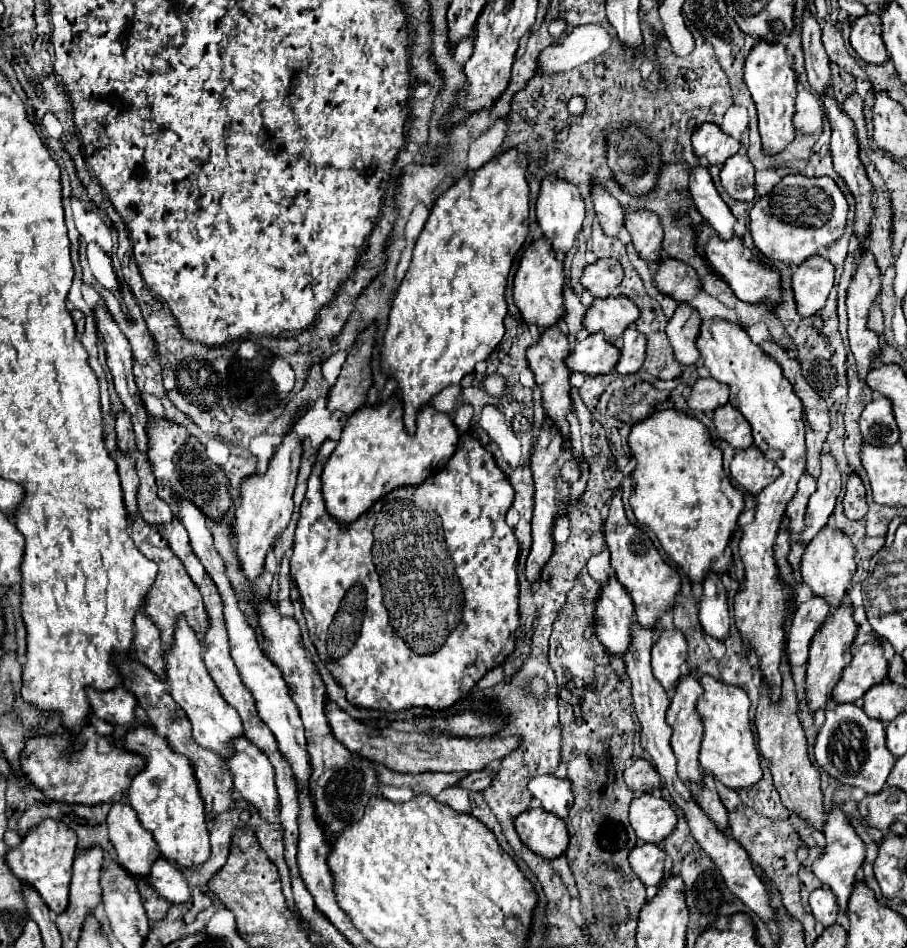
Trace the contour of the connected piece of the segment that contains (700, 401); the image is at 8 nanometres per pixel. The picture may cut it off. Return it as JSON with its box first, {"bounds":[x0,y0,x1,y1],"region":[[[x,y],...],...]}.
{"bounds":[687,378,729,412],"region":[[[697,378],[687,398],[687,404],[693,412],[709,412],[719,406],[725,406],[729,400],[729,386],[713,380],[713,378]]]}

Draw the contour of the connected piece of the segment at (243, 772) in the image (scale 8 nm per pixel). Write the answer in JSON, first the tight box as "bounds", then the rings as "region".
{"bounds":[227,738,279,822],"region":[[[237,738],[237,754],[227,760],[233,774],[233,786],[249,804],[253,804],[265,822],[277,822],[279,798],[275,790],[275,772],[267,756],[247,738]]]}

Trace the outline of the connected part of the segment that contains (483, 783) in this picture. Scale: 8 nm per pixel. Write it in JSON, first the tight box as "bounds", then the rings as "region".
{"bounds":[457,768,495,792],"region":[[[483,768],[479,772],[469,772],[461,782],[457,782],[457,788],[465,788],[469,792],[481,792],[489,786],[495,772],[491,768]]]}

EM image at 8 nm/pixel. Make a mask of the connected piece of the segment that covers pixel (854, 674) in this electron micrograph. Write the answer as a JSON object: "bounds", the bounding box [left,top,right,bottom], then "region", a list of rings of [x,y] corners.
{"bounds":[833,642,887,702],"region":[[[867,642],[851,648],[851,662],[833,688],[835,702],[857,702],[871,686],[887,676],[887,660],[879,642]]]}

